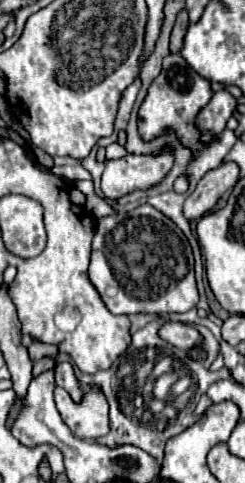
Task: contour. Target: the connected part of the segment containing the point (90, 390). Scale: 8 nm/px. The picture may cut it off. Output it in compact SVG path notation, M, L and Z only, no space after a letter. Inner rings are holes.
M88 384L80 402L74 402L64 388L56 386L54 402L74 436L96 440L110 432L106 396L102 396L102 388L98 388L98 384Z

